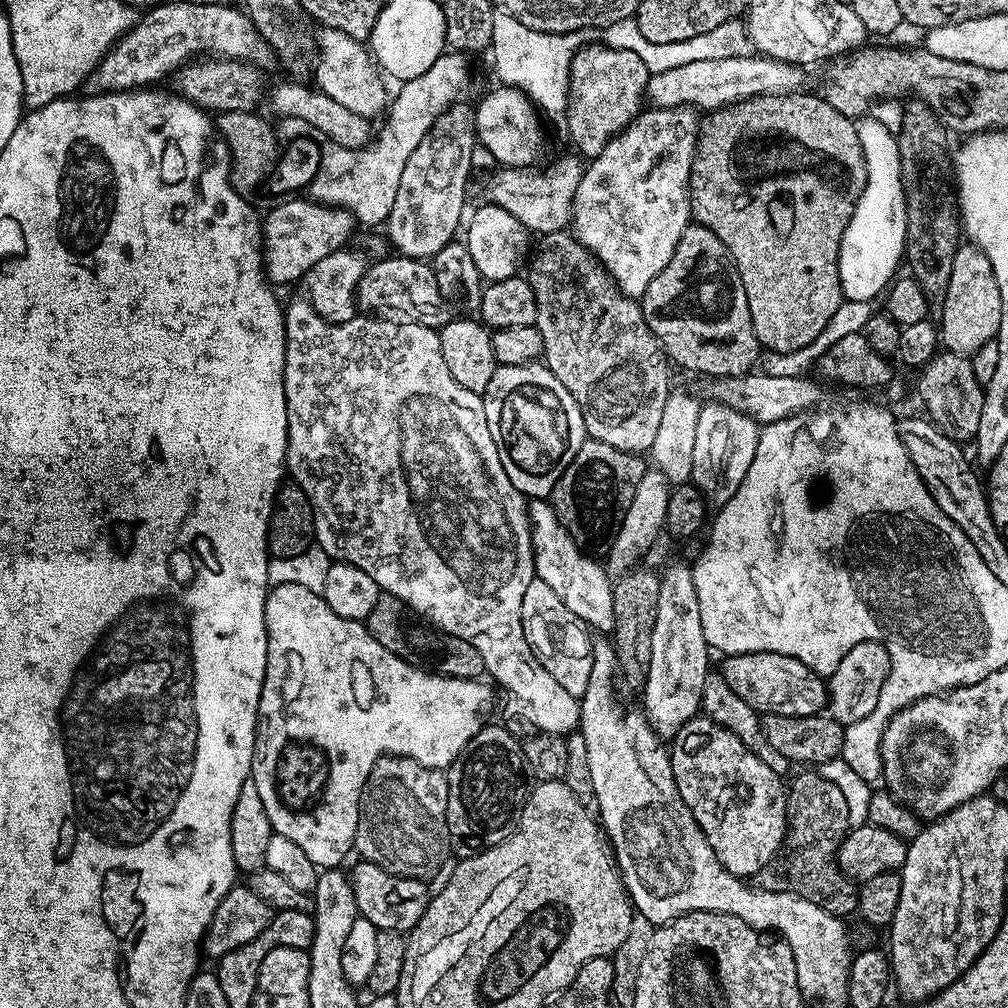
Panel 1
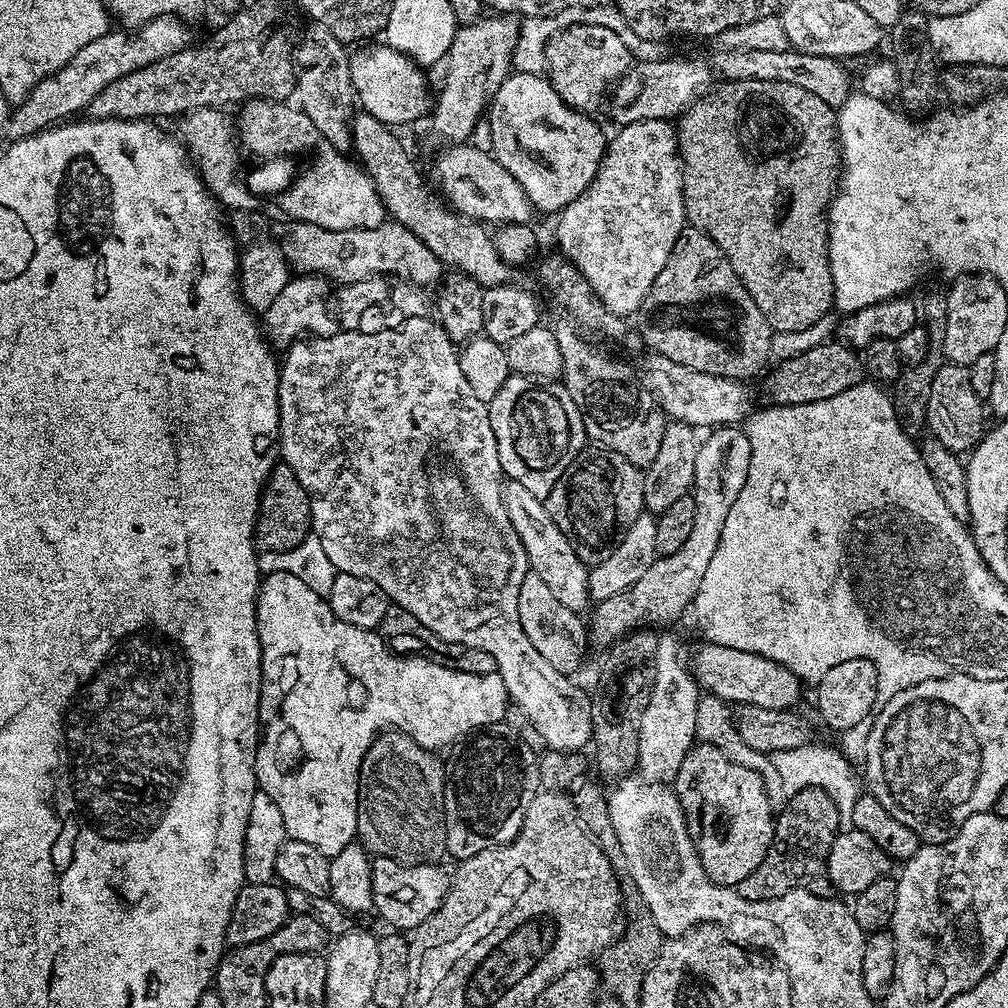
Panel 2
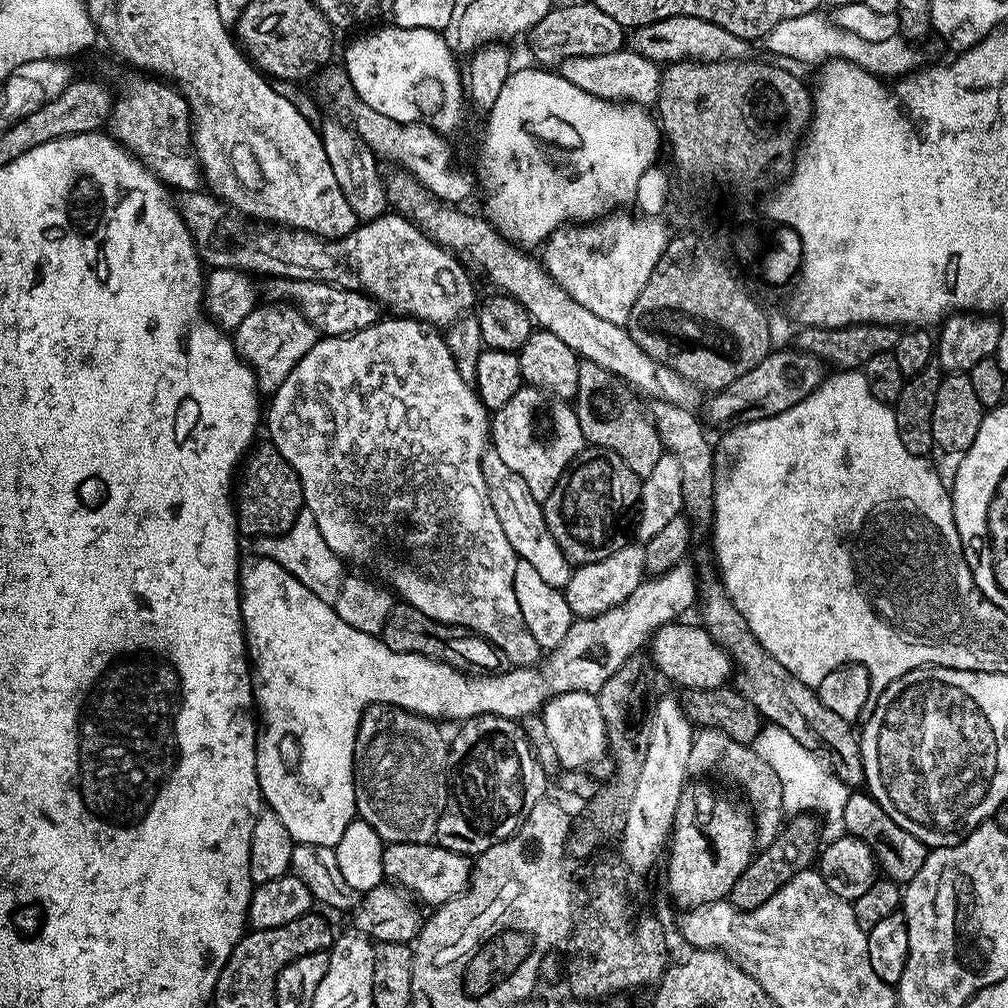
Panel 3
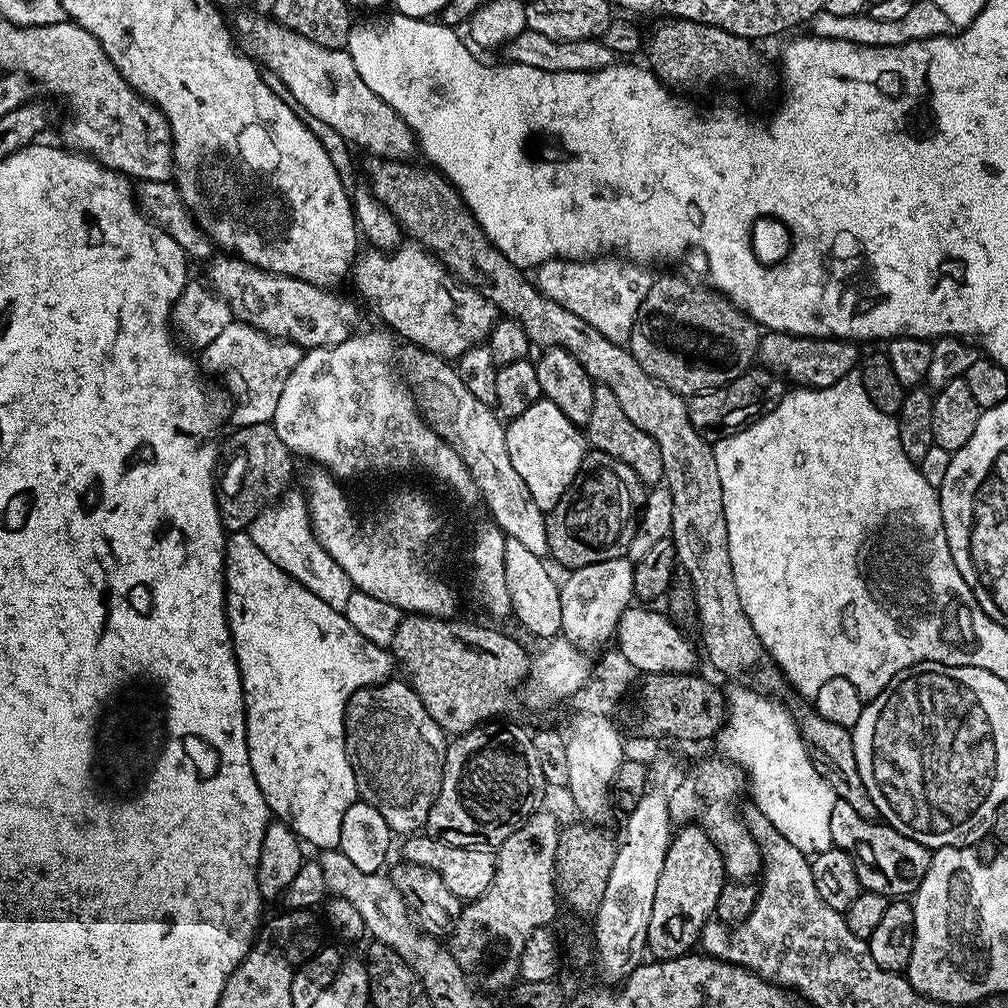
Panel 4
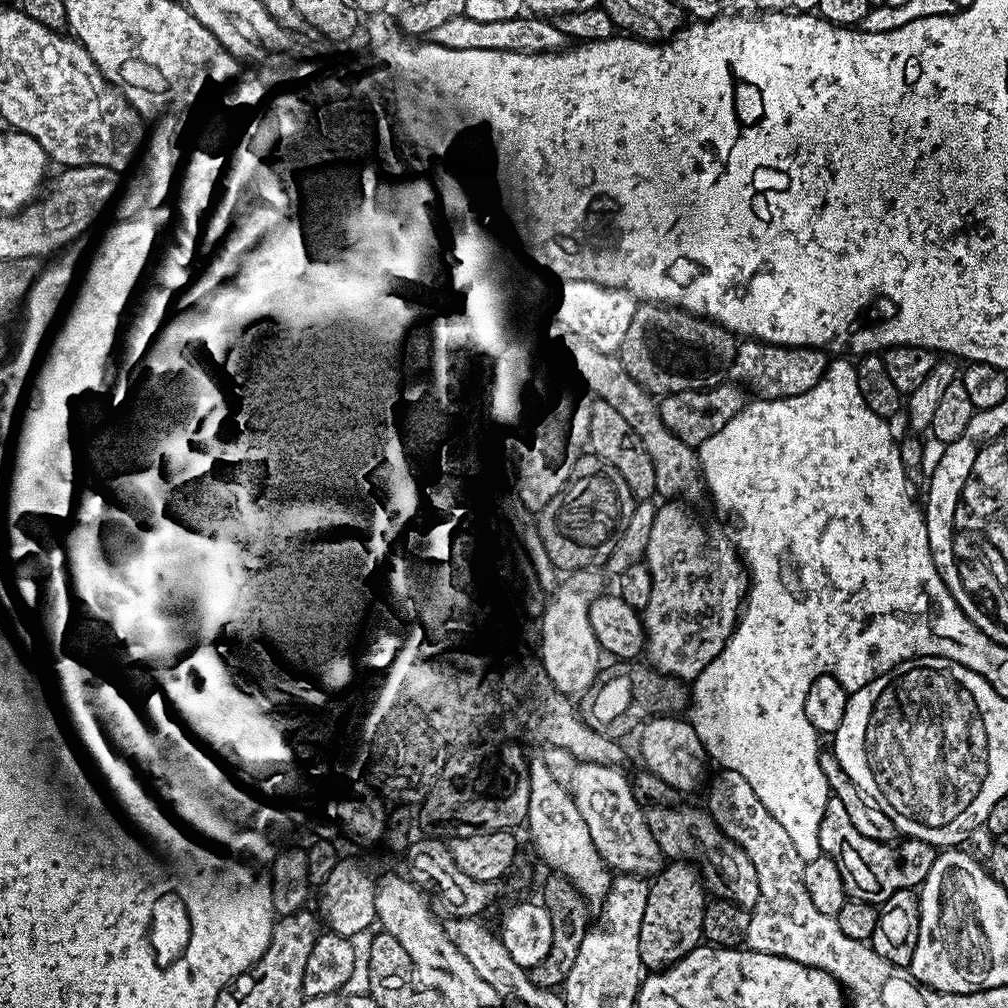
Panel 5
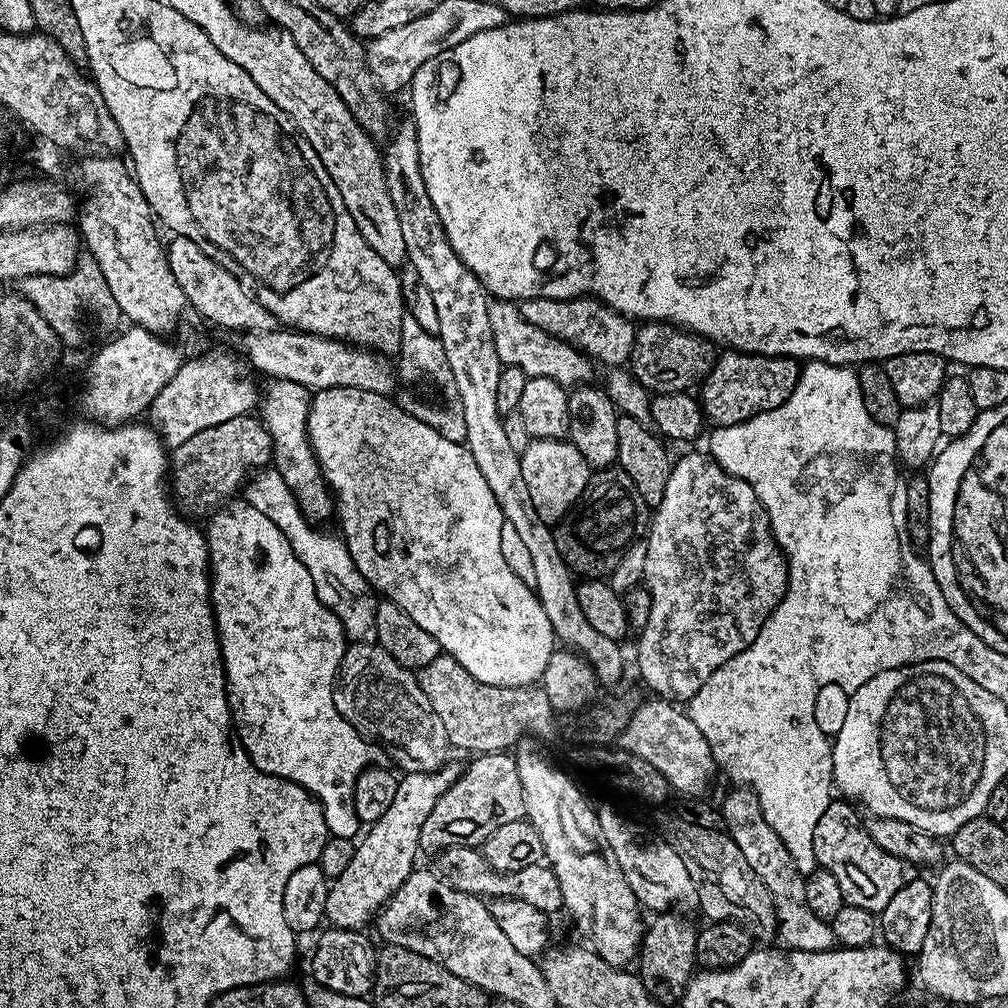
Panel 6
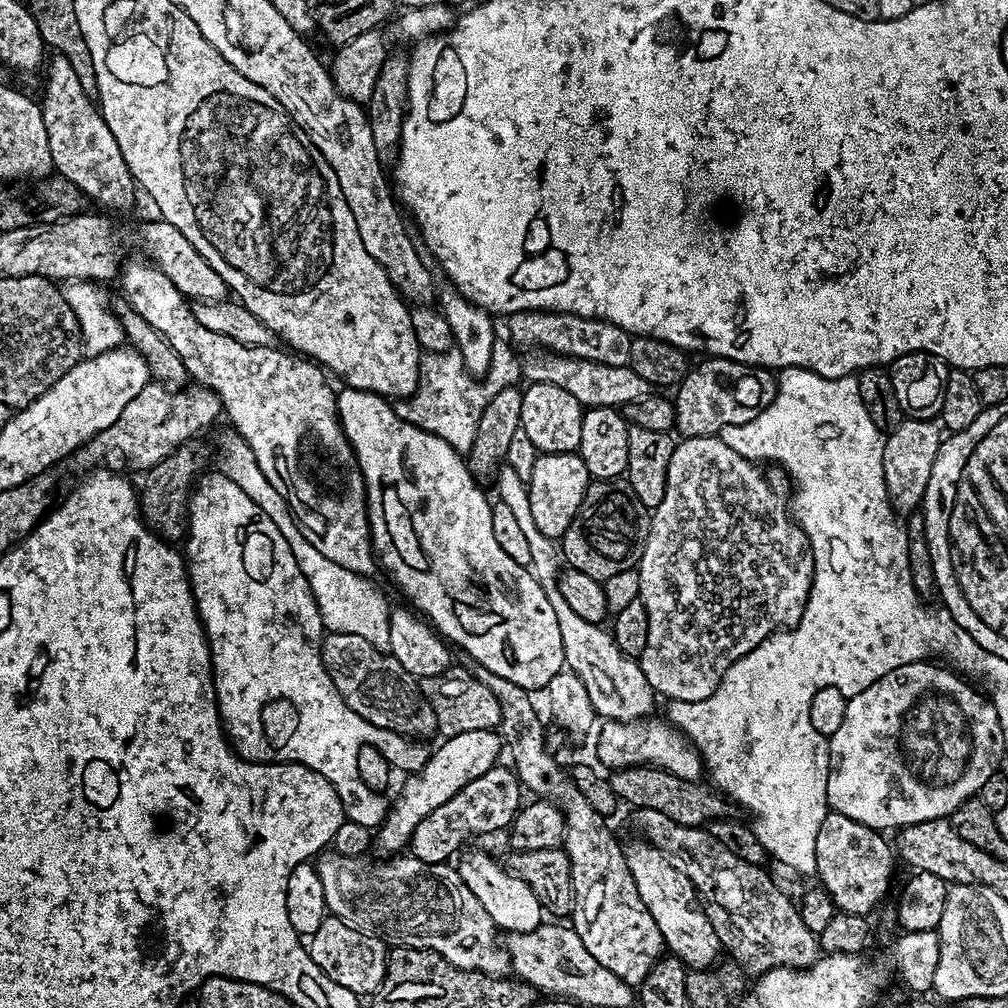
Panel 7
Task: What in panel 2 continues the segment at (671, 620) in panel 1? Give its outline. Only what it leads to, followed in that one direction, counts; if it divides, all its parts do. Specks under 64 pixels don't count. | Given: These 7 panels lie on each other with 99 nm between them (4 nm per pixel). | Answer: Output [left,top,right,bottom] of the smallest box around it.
[638,634,702,782]

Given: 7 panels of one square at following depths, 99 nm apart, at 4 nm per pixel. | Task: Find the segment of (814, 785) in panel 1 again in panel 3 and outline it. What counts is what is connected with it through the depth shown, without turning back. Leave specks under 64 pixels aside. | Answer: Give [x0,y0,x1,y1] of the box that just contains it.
[726,814,822,912]

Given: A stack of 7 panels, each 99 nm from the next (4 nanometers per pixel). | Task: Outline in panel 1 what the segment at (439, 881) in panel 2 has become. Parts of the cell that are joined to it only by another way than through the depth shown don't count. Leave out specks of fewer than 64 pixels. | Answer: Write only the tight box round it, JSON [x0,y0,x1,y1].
[350,860,430,934]

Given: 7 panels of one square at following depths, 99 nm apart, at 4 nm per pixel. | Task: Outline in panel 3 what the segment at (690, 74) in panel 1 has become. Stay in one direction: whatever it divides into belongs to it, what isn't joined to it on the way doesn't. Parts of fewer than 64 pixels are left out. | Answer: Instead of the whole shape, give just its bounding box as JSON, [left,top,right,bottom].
[558,50,661,106]

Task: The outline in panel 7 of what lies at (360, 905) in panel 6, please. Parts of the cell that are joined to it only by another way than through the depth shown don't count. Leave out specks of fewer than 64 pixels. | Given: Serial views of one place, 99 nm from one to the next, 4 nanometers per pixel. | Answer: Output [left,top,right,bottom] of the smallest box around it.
[376,730,502,854]

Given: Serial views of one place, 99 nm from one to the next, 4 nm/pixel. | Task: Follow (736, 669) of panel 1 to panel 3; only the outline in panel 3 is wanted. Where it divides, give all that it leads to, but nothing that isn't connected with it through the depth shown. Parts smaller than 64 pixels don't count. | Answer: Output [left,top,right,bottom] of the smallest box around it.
[650,622,734,690]

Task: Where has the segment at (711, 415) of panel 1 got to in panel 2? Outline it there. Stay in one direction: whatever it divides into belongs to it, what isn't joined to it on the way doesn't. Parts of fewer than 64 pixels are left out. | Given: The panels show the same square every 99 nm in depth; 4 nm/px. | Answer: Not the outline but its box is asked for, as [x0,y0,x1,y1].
[590,426,750,642]

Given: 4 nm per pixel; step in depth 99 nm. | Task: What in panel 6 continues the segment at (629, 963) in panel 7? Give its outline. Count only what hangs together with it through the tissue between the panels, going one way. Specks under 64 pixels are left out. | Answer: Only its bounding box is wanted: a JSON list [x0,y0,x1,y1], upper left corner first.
[514,738,645,968]

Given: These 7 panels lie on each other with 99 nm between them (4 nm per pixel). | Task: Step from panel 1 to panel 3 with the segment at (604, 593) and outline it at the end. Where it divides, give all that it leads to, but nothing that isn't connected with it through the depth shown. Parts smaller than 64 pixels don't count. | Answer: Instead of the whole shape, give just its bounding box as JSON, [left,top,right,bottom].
[484,450,574,590]

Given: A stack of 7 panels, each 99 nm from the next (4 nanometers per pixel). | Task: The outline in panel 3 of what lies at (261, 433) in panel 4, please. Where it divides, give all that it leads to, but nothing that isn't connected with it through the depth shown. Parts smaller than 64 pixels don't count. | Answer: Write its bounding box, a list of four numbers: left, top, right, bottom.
[234,442,304,538]

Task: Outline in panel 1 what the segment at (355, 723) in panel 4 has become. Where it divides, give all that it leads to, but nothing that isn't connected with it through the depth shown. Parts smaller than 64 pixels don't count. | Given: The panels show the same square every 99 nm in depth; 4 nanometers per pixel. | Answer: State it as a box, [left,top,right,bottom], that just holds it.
[354,754,450,881]

